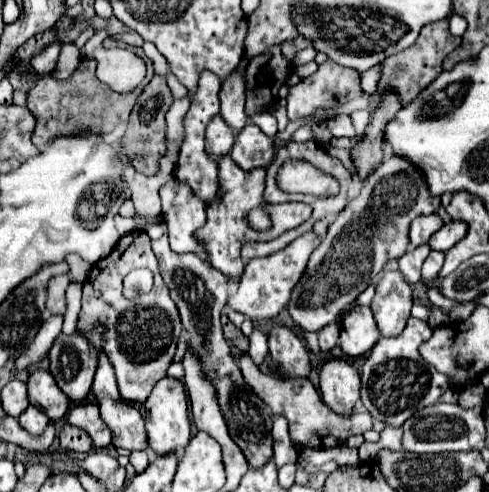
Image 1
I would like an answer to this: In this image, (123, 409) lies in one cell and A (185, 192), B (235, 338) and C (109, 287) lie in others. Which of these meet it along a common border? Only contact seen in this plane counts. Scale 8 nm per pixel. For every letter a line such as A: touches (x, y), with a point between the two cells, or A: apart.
A: apart
B: apart
C: touches (116, 381)

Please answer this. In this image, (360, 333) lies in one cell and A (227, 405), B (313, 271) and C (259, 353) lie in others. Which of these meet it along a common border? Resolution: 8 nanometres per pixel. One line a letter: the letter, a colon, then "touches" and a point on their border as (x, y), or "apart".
A: apart
B: touches (343, 312)
C: apart

